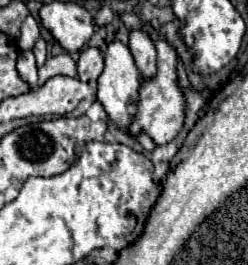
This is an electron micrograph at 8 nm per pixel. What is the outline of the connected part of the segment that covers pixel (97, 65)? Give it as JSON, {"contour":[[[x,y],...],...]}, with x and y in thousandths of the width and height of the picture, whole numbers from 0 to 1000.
{"contour":[[[347,177],[323,192],[323,223],[315,223],[315,298],[323,306],[339,313],[395,306],[411,260],[419,260],[419,223],[395,185]]]}

